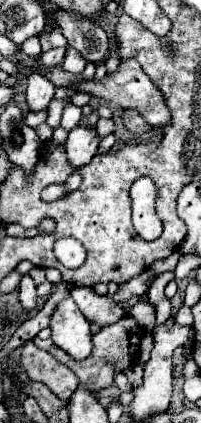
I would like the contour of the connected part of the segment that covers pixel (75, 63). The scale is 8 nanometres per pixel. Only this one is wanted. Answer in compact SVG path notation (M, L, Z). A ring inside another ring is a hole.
M69 48L69 50L67 50L67 56L65 56L65 60L63 60L61 66L63 66L65 70L73 72L73 74L81 74L83 68L87 66L87 60L85 60L81 54L77 54L73 48Z

